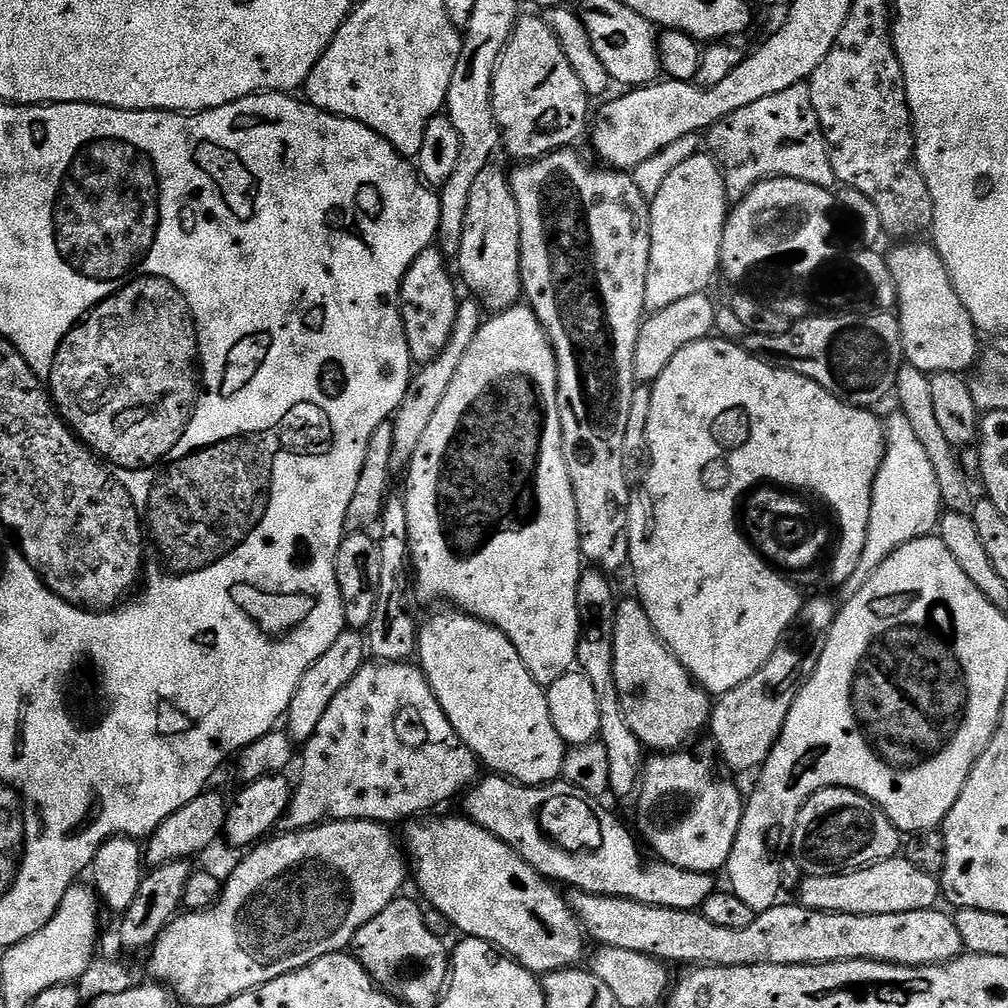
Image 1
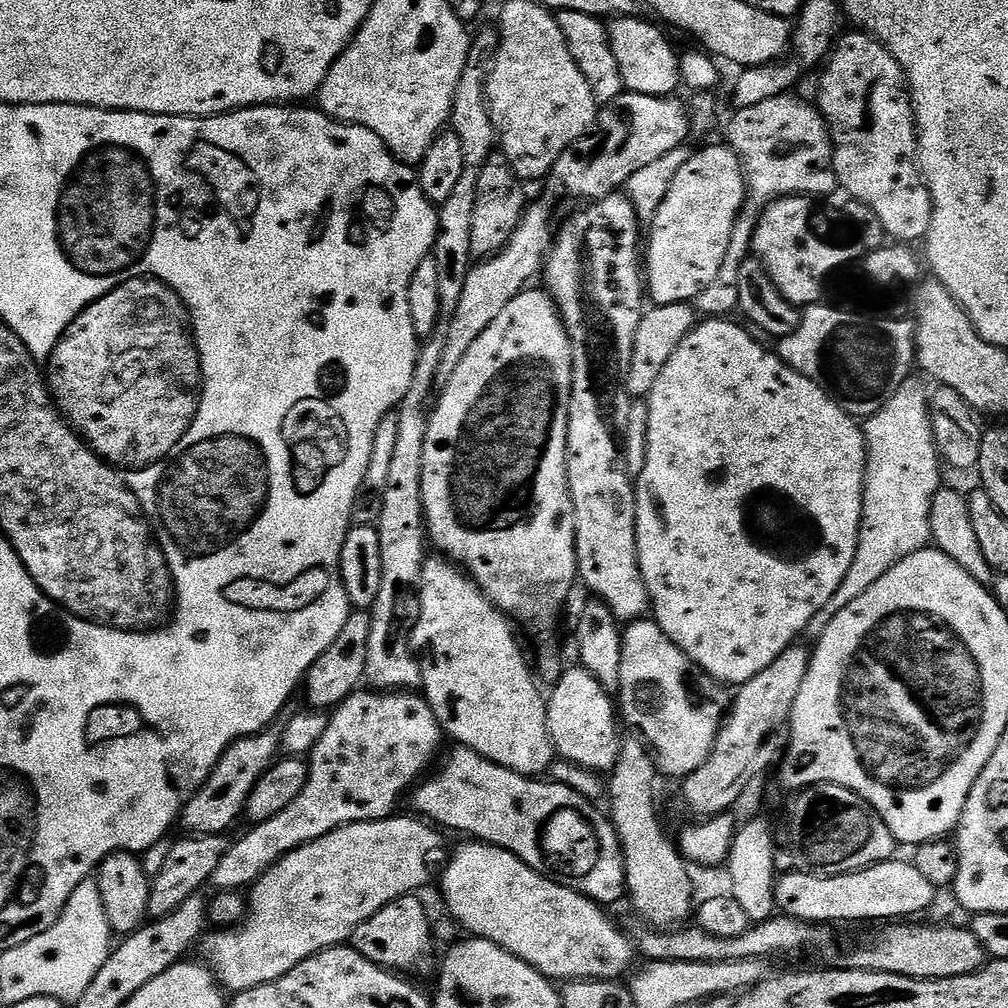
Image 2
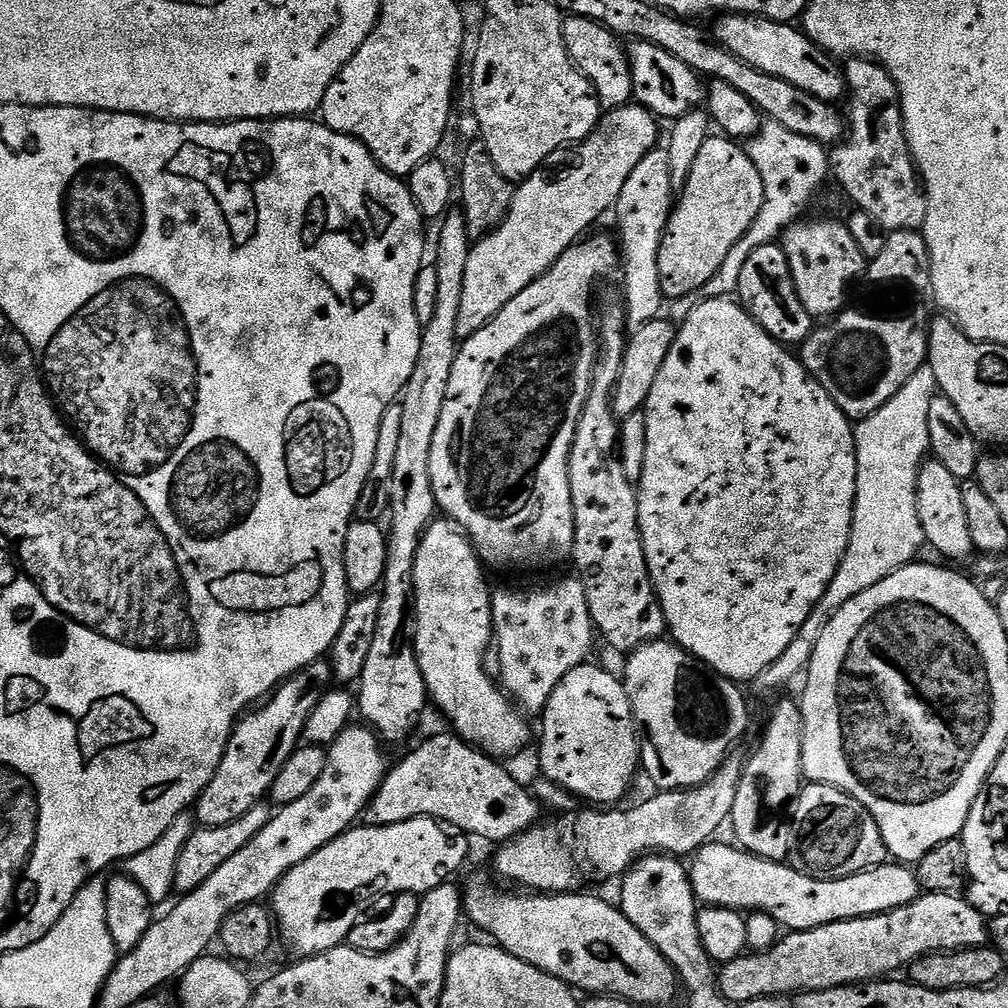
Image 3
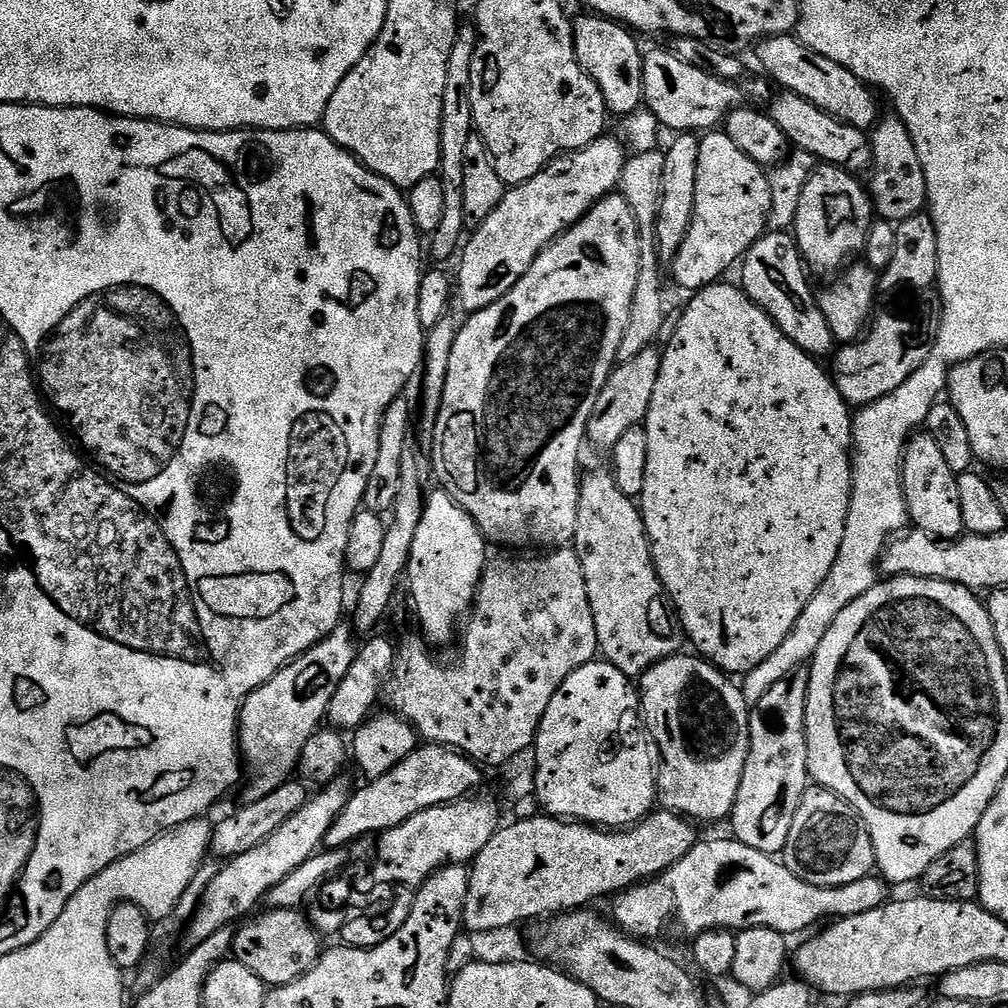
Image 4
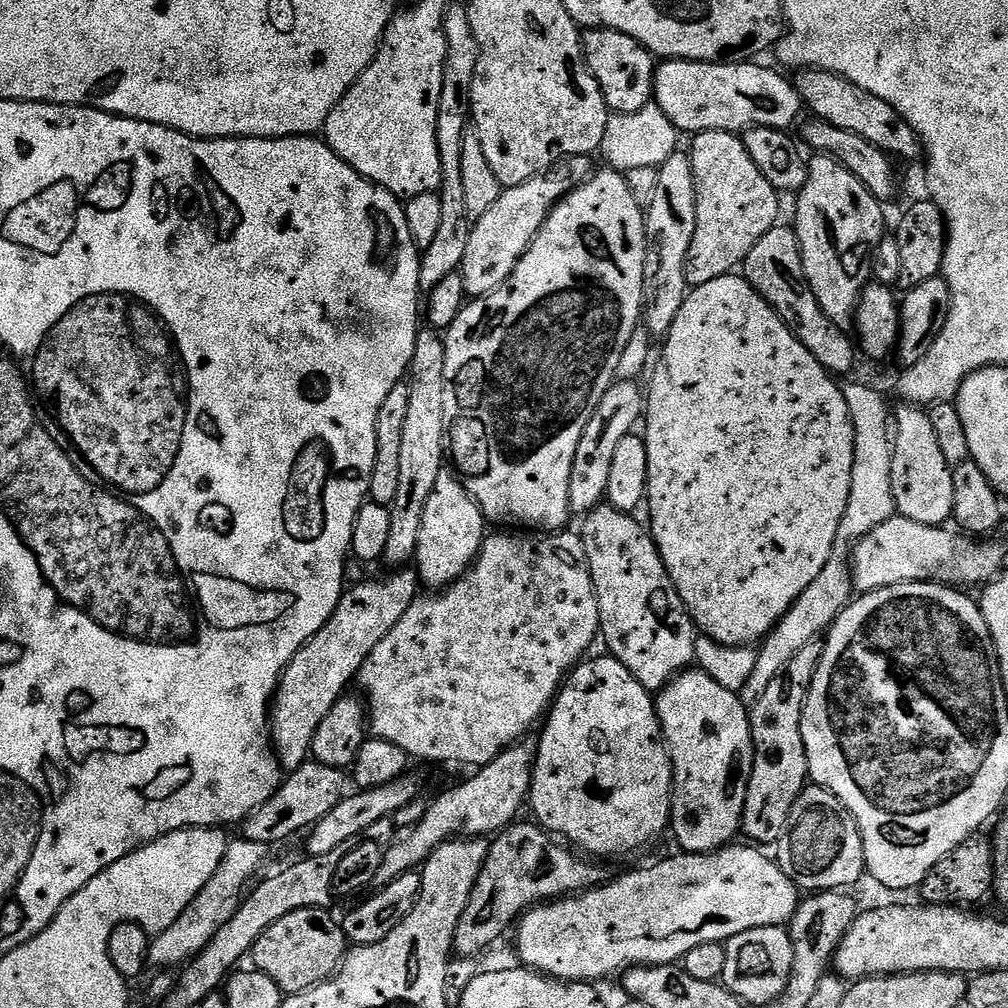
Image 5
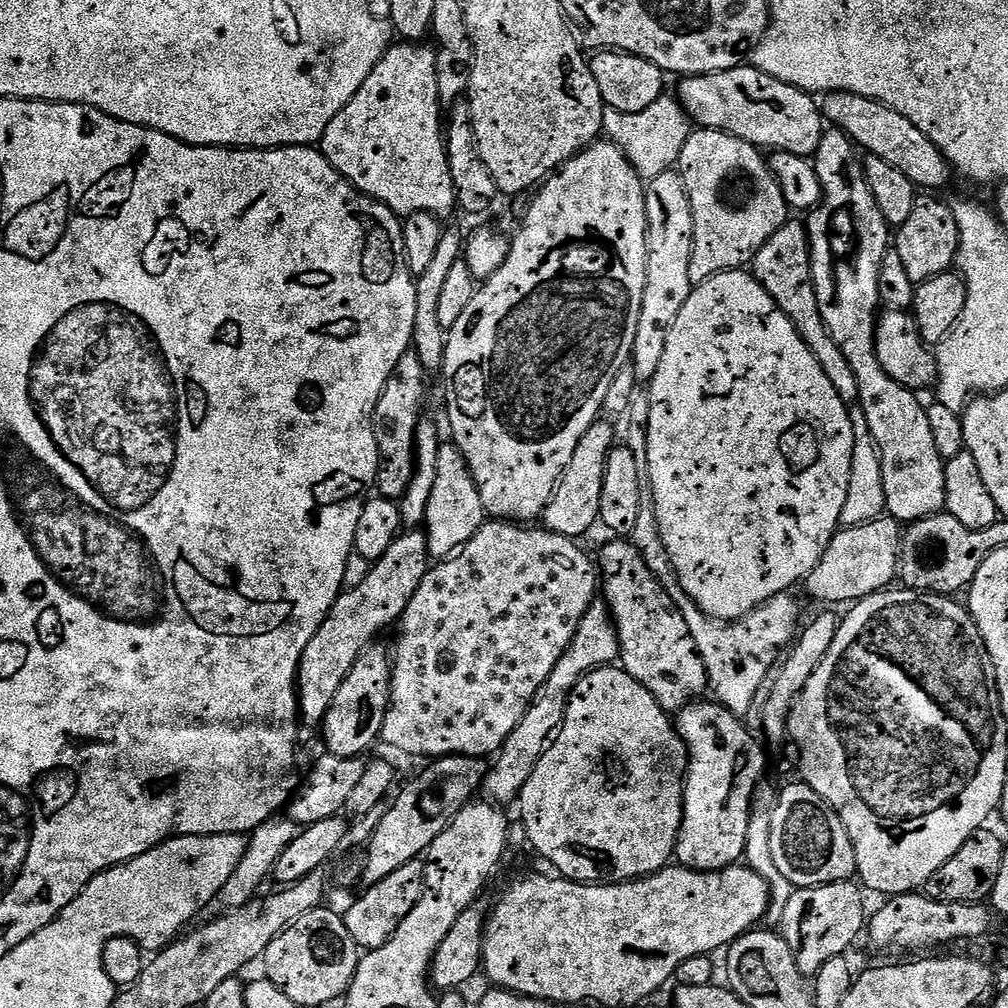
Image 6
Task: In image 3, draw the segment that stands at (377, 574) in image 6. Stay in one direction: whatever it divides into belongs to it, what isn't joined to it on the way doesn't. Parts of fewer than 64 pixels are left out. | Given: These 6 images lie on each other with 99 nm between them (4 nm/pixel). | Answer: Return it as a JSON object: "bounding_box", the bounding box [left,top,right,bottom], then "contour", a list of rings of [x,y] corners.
{"bounding_box":[194,658,333,827],"contour":[[[321,658],[289,676],[263,703],[237,719],[215,778],[194,805],[194,815],[203,827],[226,826],[226,822],[242,818],[250,806],[261,803],[271,793],[274,778],[282,774],[286,758],[290,758],[292,751],[301,743],[314,706],[322,702],[333,684],[331,663]]]}

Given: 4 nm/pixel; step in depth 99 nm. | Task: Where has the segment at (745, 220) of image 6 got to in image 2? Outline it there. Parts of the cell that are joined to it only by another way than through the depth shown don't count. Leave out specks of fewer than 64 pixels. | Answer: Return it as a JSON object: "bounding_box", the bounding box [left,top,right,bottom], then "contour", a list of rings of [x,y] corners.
{"bounding_box":[646,143,746,306],"contour":[[[723,143],[712,144],[701,152],[693,151],[686,166],[674,174],[662,206],[650,221],[652,233],[646,236],[646,296],[655,306],[674,306],[695,301],[714,278],[725,261],[726,250],[730,247],[731,231],[746,201],[744,165],[740,157]]]}

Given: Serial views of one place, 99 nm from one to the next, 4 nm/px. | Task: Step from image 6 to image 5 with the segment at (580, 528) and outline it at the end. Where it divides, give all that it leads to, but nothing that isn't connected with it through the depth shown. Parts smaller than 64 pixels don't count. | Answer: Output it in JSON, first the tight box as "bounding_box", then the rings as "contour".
{"bounding_box":[570,380,646,518],"contour":[[[620,380],[602,394],[602,402],[594,410],[586,430],[578,442],[578,450],[574,450],[574,466],[570,474],[570,506],[572,516],[583,518],[599,504],[605,503],[610,486],[610,465],[614,453],[622,438],[633,435],[632,428],[641,423],[646,412],[646,396],[639,383],[631,380]]]}

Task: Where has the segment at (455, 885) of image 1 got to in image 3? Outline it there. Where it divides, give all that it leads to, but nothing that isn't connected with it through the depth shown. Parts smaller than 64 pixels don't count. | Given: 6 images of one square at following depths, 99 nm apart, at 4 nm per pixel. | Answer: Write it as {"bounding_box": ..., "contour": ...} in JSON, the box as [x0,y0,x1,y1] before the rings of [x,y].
{"bounding_box":[462,876,678,1005],"contour":[[[476,876],[465,887],[462,892],[462,908],[466,913],[467,919],[471,921],[477,928],[480,927],[485,932],[485,937],[491,938],[504,951],[511,954],[514,958],[518,958],[522,962],[526,962],[530,966],[534,966],[538,970],[542,970],[546,974],[550,974],[554,978],[558,978],[562,983],[567,984],[573,990],[588,992],[584,994],[603,994],[606,996],[614,996],[623,998],[633,1005],[636,1004],[668,1004],[676,996],[676,988],[678,989],[678,977],[674,969],[665,962],[664,956],[660,951],[649,942],[642,934],[642,930],[638,930],[638,926],[634,926],[634,922],[630,922],[630,918],[626,918],[623,912],[615,903],[607,904],[604,900],[599,900],[596,896],[580,896],[581,894],[529,894],[524,890],[508,890],[512,892],[503,892],[500,888],[495,888],[490,881],[484,876]]]}

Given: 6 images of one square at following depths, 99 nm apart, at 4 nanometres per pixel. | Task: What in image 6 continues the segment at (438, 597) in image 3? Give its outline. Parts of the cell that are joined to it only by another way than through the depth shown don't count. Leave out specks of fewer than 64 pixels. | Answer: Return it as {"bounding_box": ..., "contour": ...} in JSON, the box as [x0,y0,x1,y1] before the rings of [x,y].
{"bounding_box":[422,442,486,558],"contour":[[[451,442],[441,443],[438,450],[438,474],[434,478],[434,490],[430,494],[430,506],[426,506],[426,518],[422,528],[428,538],[428,554],[432,558],[447,558],[455,556],[460,549],[478,534],[478,530],[486,523],[486,513],[482,506],[482,498],[478,494],[478,486],[468,469],[466,458]]]}

